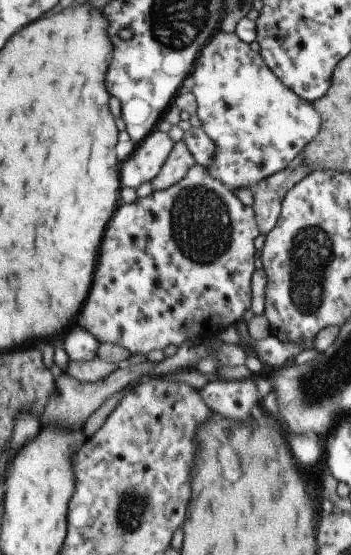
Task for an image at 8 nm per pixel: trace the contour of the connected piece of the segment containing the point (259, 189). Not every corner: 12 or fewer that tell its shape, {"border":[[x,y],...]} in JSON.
{"border":[[302,165],[283,169],[251,189],[258,234],[276,226],[282,198],[311,173]]}

